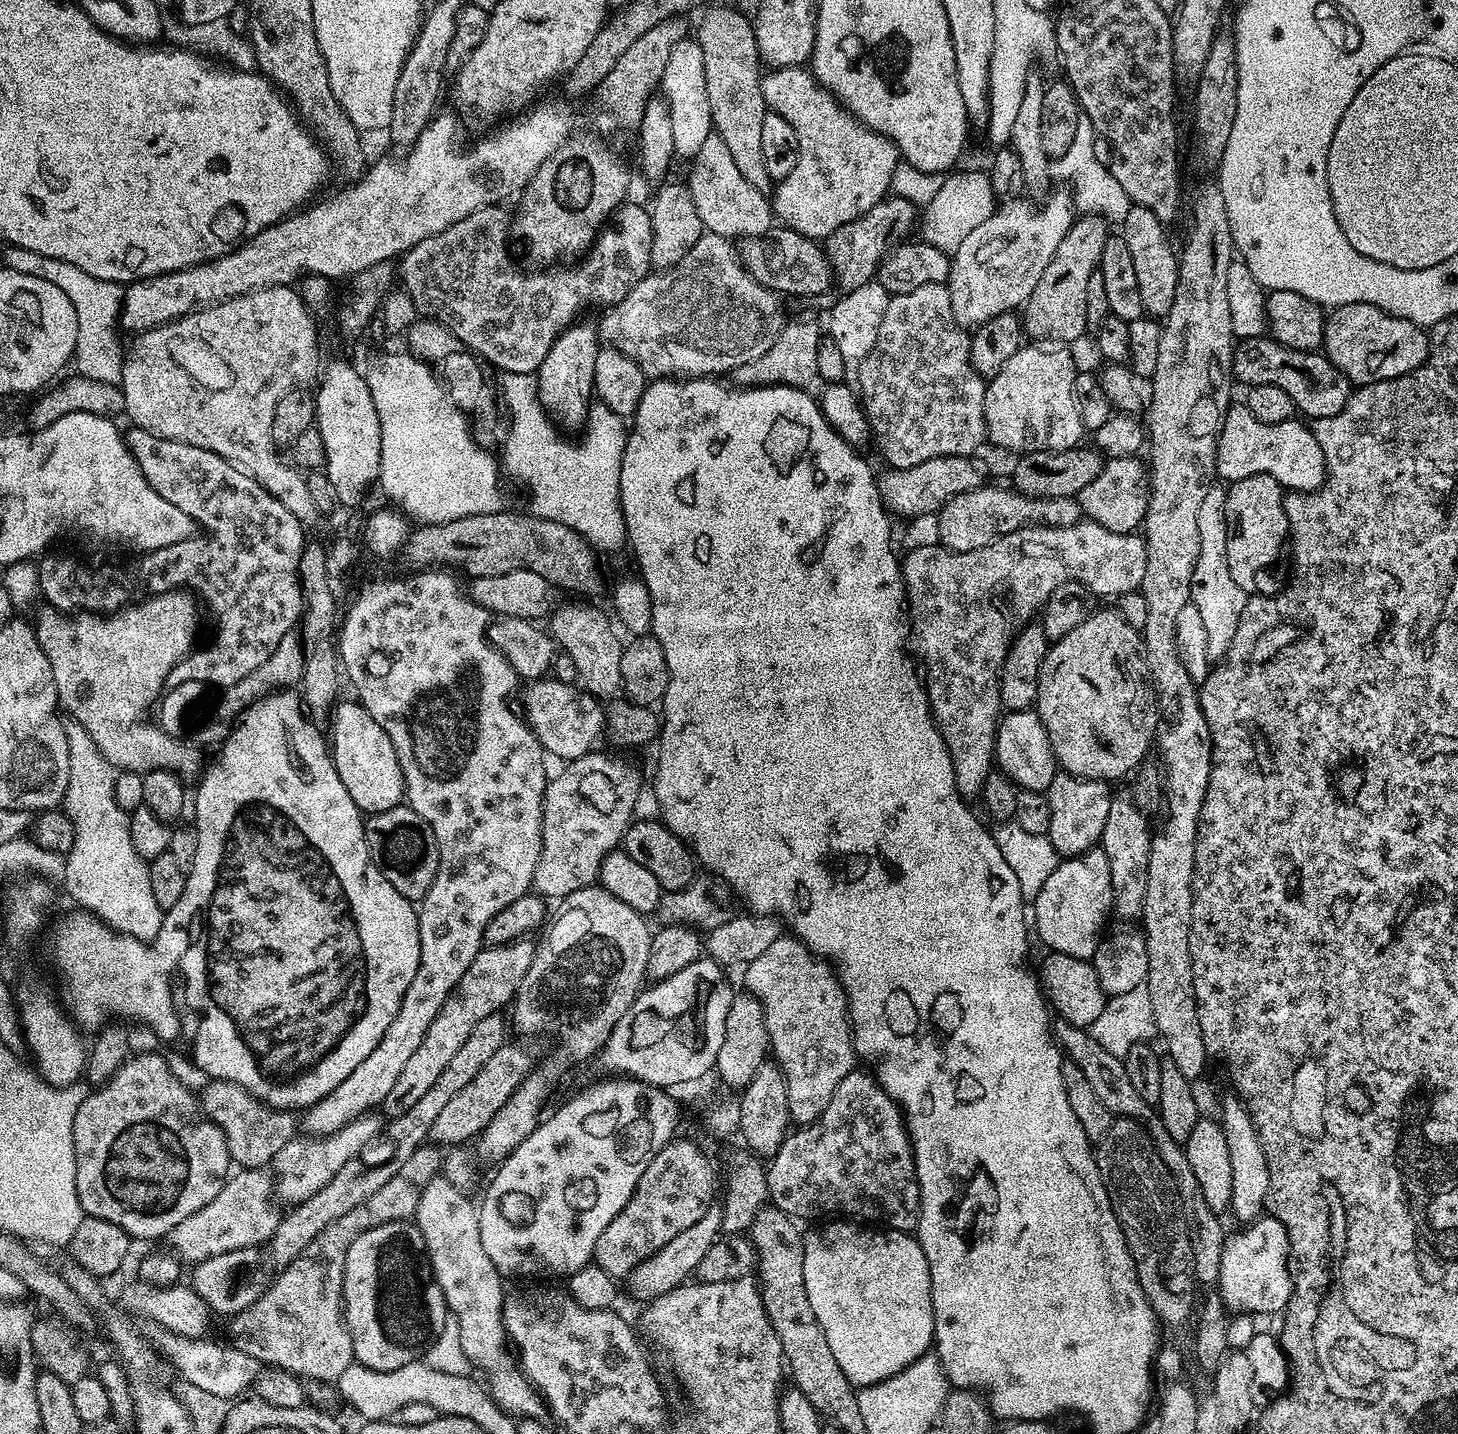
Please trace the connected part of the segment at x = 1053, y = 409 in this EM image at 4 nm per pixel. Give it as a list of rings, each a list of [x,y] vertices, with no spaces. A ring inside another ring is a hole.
[[[1040,342],[1025,343],[1014,354],[1014,358],[1010,358],[1010,362],[1006,362],[1006,366],[1002,366],[1002,370],[998,370],[996,375],[987,381],[984,390],[984,417],[988,427],[986,436],[991,443],[996,444],[999,448],[1013,448],[1015,452],[1023,454],[1026,452],[1037,452],[1038,450],[1066,450],[1067,448],[1077,447],[1083,441],[1080,439],[1086,435],[1086,429],[1080,417],[1080,408],[1076,404],[1076,373],[1078,365],[1076,365],[1075,358],[1064,348],[1067,347],[1045,346]]]

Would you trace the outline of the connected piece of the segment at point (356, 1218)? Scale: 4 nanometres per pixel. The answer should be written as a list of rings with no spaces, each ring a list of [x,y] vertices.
[[[432,1142],[421,1144],[382,1190],[370,1194],[362,1206],[354,1206],[354,1210],[330,1222],[330,1226],[326,1226],[294,1262],[286,1265],[281,1271],[284,1273],[277,1280],[275,1277],[252,1305],[231,1317],[234,1344],[264,1366],[284,1368],[304,1378],[317,1376],[331,1382],[339,1378],[346,1365],[344,1352],[346,1356],[346,1350],[352,1347],[352,1335],[344,1319],[346,1254],[358,1234],[386,1222],[412,1220],[422,1192],[441,1172],[441,1149]]]

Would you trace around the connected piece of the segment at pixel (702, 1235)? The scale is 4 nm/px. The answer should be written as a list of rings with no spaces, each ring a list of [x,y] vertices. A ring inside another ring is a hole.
[[[723,1207],[708,1208],[706,1214],[702,1214],[702,1218],[694,1222],[694,1226],[690,1226],[690,1230],[682,1230],[682,1234],[670,1238],[670,1242],[666,1242],[666,1246],[662,1246],[653,1256],[647,1256],[645,1260],[638,1262],[638,1266],[634,1266],[634,1270],[626,1277],[633,1298],[640,1300],[639,1302],[647,1302],[685,1283],[706,1256],[706,1250],[716,1243],[721,1235],[723,1213]]]

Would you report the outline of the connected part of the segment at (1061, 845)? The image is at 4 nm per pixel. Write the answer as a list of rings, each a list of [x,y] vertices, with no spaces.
[[[1063,770],[1057,771],[1046,793],[1050,802],[1050,830],[1047,837],[1061,857],[1081,856],[1099,845],[1113,798],[1108,788],[1109,785],[1103,780],[1087,780]]]

